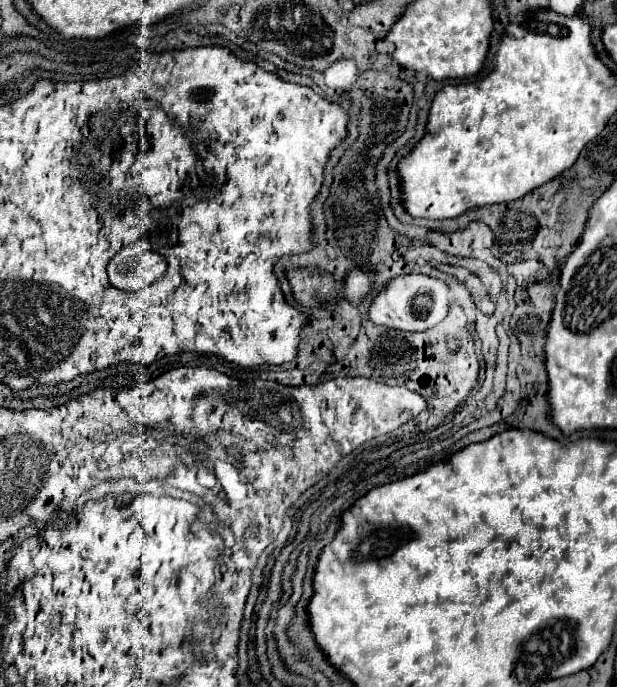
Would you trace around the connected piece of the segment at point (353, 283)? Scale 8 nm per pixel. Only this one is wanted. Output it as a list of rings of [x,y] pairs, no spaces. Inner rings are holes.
[[[355,268],[345,274],[343,282],[343,296],[351,302],[359,302],[369,296],[373,290],[373,280],[375,280],[375,270],[363,270]]]

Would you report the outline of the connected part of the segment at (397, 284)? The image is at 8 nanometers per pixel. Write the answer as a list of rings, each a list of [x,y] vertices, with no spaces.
[[[407,274],[397,276],[387,282],[385,290],[379,292],[379,296],[369,306],[369,320],[387,328],[395,330],[407,330],[407,332],[425,332],[441,324],[449,314],[449,286],[431,276],[423,274]]]

